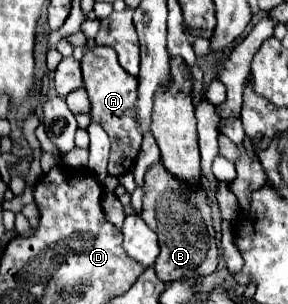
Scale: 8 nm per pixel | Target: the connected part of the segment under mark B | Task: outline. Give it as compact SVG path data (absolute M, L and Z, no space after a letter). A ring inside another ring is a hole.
M156 163L146 171L142 217L156 233L160 233L158 237L160 255L154 263L154 269L162 281L174 281L178 277L196 279L216 269L218 249L216 249L216 237L214 237L210 207L208 207L204 189L200 191L194 191L190 187L186 189L186 185L174 179L164 169L162 163ZM158 223L162 225L166 223L166 231L164 227L158 227Z

